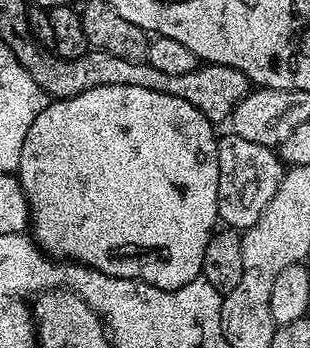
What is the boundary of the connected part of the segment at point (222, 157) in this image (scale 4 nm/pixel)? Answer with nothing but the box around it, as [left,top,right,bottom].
[217,132,285,232]

